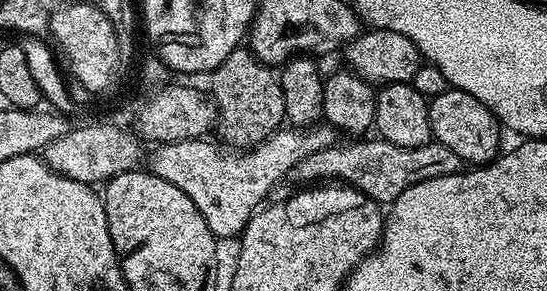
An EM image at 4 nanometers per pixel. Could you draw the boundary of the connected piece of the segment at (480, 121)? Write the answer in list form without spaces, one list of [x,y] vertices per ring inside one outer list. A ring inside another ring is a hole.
[[[448,88],[430,99],[428,118],[432,139],[445,144],[449,152],[457,152],[463,163],[478,168],[499,157],[501,123],[493,116],[493,112],[489,112],[489,108],[485,108],[485,104],[481,104],[481,100],[477,100],[477,96],[469,96],[469,92]]]

